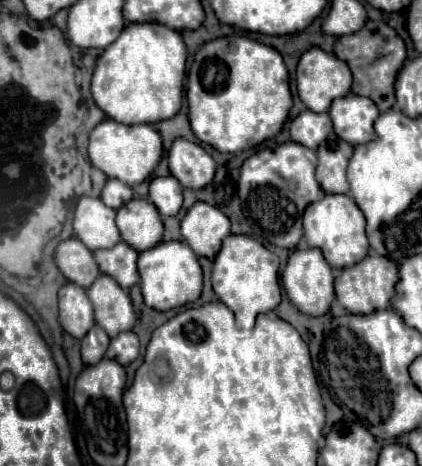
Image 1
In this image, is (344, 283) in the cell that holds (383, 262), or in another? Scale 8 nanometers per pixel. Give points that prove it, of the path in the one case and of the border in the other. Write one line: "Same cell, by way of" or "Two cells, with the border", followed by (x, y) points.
Same cell, by way of (346, 275)

